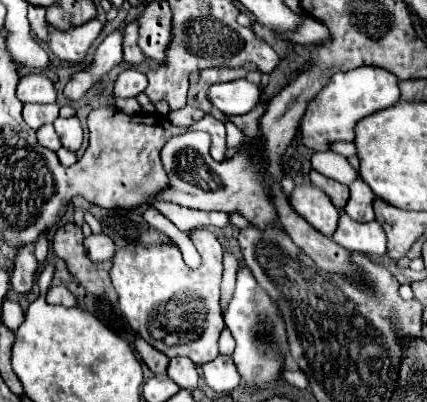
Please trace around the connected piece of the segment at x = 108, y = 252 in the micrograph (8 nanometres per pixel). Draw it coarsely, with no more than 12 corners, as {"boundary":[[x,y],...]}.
{"boundary":[[92,234],[84,248],[94,262],[112,260],[114,242]]}

